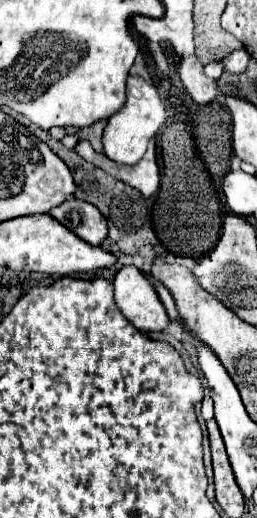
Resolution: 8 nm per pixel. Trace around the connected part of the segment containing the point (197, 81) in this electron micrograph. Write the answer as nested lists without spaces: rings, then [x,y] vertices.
[[[195,56],[183,58],[179,78],[197,104],[209,104],[217,96],[217,82],[205,76],[203,64]]]

